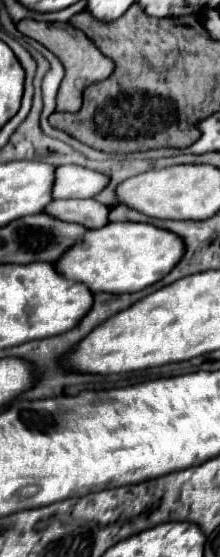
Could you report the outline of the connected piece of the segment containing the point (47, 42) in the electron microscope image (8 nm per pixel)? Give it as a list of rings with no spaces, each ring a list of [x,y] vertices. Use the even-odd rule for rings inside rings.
[[[20,20],[16,22],[16,28],[24,34],[24,36],[32,36],[36,42],[40,42],[42,46],[46,46],[52,54],[58,56],[58,60],[64,66],[64,80],[60,84],[58,96],[56,96],[56,112],[78,112],[82,106],[82,92],[86,86],[100,82],[104,78],[108,78],[114,70],[114,62],[110,58],[106,58],[88,38],[84,32],[76,30],[70,24],[64,22],[54,22],[54,24],[46,24],[46,22],[34,22],[34,20]]]

